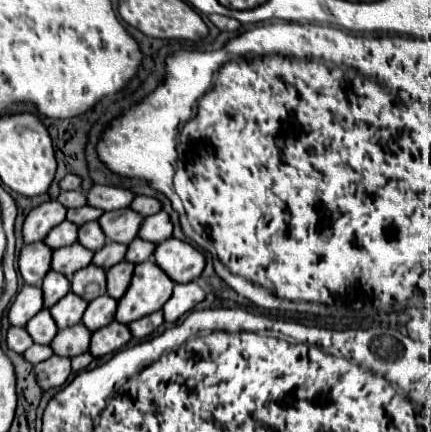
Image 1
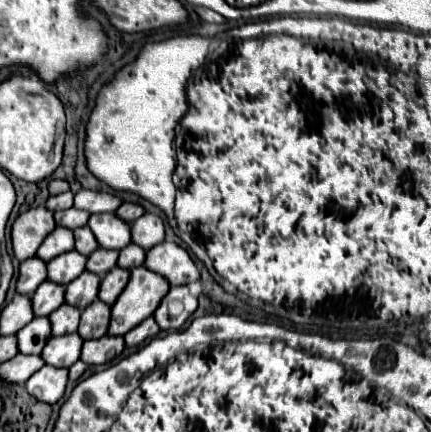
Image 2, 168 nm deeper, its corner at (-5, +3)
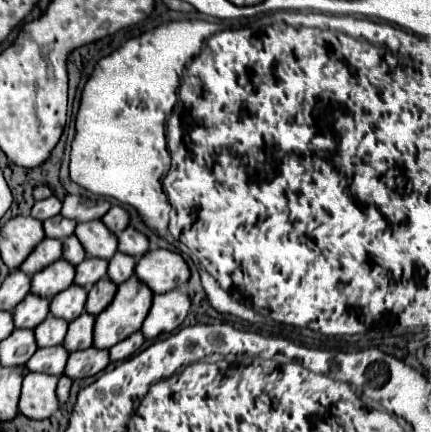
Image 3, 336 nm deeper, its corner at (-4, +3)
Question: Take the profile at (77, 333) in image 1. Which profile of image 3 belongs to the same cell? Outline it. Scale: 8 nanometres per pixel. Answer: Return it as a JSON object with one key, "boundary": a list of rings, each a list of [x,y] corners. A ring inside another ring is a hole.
{"boundary":[[[52,346],[48,350],[40,348],[34,352],[34,356],[24,364],[24,368],[28,372],[44,372],[44,374],[54,374],[54,376],[62,376],[62,370],[66,366],[68,360],[68,352],[64,350],[64,346]]]}

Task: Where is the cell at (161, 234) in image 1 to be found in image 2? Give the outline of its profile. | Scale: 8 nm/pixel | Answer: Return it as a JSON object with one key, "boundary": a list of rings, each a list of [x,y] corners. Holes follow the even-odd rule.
{"boundary":[[[143,214],[131,224],[131,240],[145,250],[165,240],[165,224],[157,214]]]}

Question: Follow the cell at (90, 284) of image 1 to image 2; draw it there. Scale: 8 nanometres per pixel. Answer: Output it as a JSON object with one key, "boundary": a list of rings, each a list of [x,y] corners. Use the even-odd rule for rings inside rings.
{"boundary":[[[85,270],[81,276],[77,276],[67,286],[65,302],[67,304],[73,304],[73,306],[79,306],[83,310],[83,308],[87,308],[97,298],[99,288],[101,288],[101,276]]]}

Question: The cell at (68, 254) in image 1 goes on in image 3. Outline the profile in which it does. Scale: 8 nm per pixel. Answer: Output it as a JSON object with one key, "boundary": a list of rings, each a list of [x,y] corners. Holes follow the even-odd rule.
{"boundary":[[[56,260],[56,264],[32,276],[30,294],[50,300],[62,290],[66,290],[68,286],[72,286],[72,278],[74,278],[74,266],[68,266],[68,262],[64,260]]]}

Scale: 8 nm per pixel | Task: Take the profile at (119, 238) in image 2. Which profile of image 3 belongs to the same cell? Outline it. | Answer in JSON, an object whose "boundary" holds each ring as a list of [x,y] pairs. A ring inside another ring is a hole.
{"boundary":[[[82,222],[74,234],[92,258],[110,260],[118,250],[118,238],[102,222]]]}

